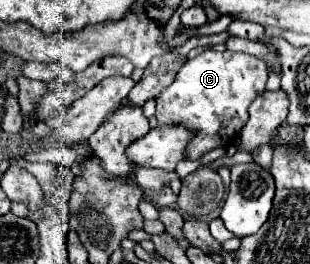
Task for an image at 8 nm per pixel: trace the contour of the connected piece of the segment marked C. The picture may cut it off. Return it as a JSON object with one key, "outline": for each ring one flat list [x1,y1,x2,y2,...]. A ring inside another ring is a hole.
{"outline":[[230,50,202,52,180,68,176,80,156,100,158,126,176,122,196,130,198,134,188,144,188,158,200,160,200,156,212,148,234,144,236,132,248,118,248,106,264,90,266,78,266,64,260,58]]}

